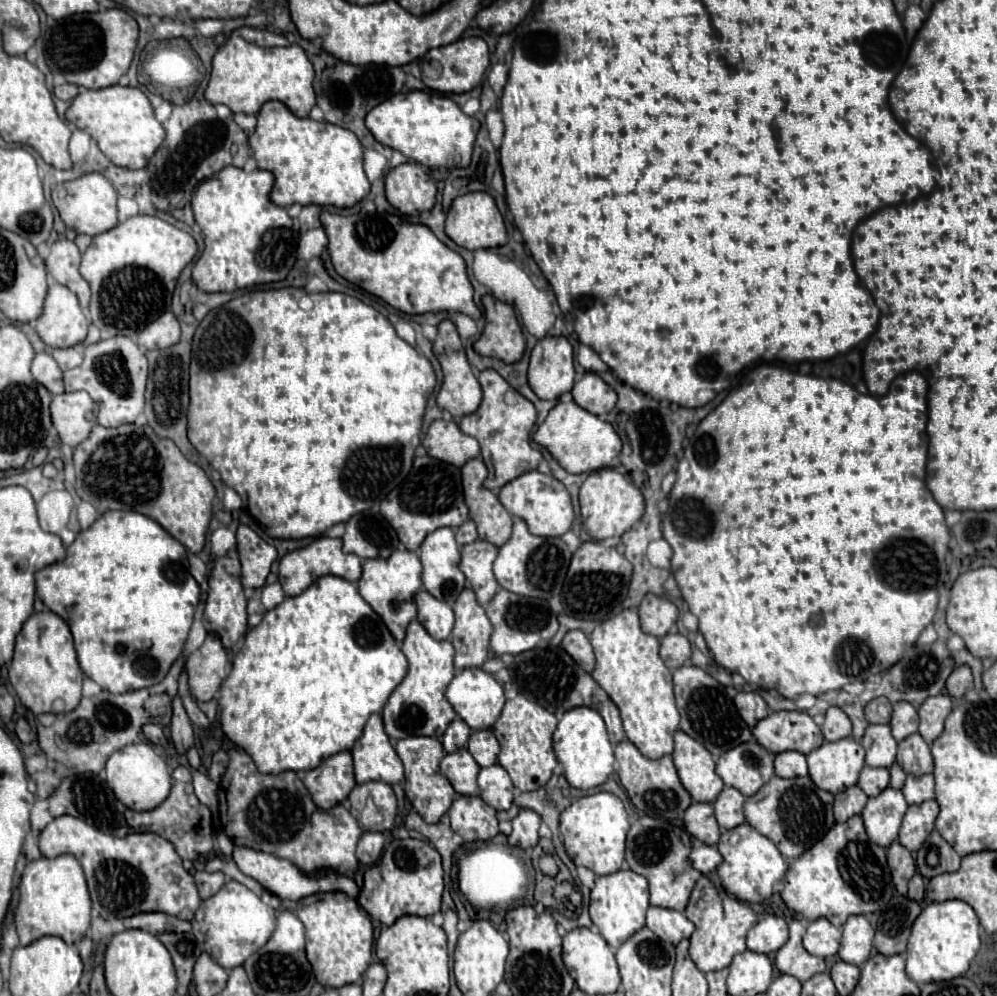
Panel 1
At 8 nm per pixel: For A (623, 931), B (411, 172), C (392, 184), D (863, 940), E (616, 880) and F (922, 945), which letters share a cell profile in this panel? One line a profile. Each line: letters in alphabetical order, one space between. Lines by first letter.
A E
B C
D
F

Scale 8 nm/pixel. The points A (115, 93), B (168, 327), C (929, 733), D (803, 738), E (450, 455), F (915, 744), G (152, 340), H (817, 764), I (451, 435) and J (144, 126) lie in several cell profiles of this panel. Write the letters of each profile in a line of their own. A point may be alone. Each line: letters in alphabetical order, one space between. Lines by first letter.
A J
B G
C
D
E I
F
H

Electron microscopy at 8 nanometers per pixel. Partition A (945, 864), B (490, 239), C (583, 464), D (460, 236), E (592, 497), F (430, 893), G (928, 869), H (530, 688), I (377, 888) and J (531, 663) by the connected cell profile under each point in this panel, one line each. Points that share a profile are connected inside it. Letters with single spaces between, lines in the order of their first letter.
A G
B D
C
E
F I
H J

